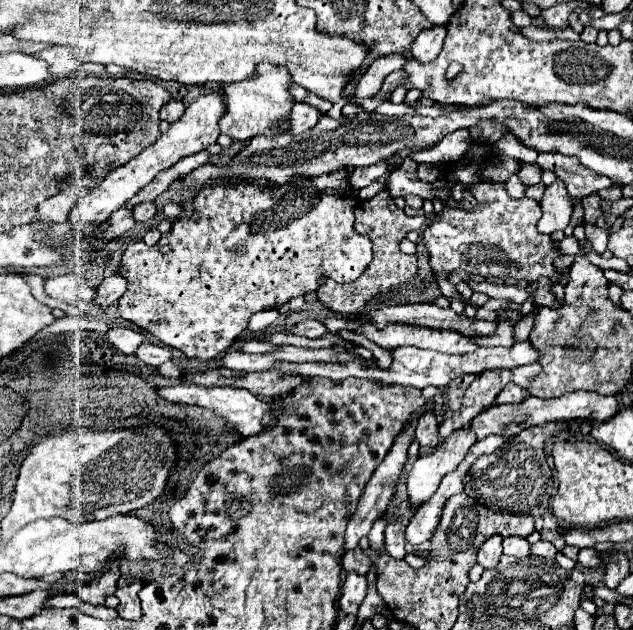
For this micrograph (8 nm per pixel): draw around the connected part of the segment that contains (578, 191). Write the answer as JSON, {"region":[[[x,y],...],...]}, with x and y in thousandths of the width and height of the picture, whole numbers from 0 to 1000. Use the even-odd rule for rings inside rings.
{"region":[[[853,241],[847,257],[856,263],[856,268],[872,270],[894,292],[897,308],[912,316],[926,314],[948,298],[967,295],[967,286],[910,260],[910,251],[897,251],[897,248],[885,248],[872,241],[869,244]]]}

